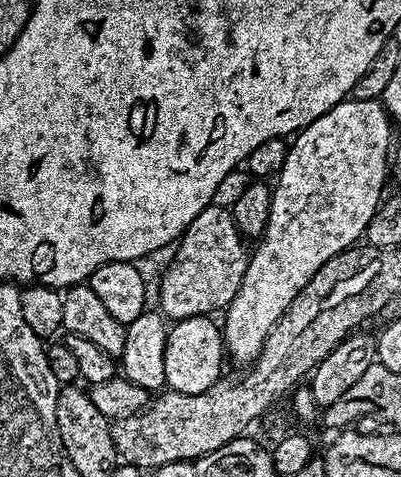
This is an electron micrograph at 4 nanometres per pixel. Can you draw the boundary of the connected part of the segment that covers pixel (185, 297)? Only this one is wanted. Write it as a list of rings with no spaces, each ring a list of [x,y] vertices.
[[[211,203],[186,227],[180,239],[177,241],[176,249],[178,253],[174,256],[174,261],[170,264],[170,269],[162,276],[162,281],[158,284],[158,304],[157,307],[167,321],[177,322],[179,320],[190,319],[193,316],[207,316],[221,313],[230,307],[230,303],[236,298],[236,294],[242,285],[242,279],[246,273],[246,267],[250,265],[248,248],[244,245],[244,237],[241,230],[236,226],[234,213],[229,208],[221,208]]]

